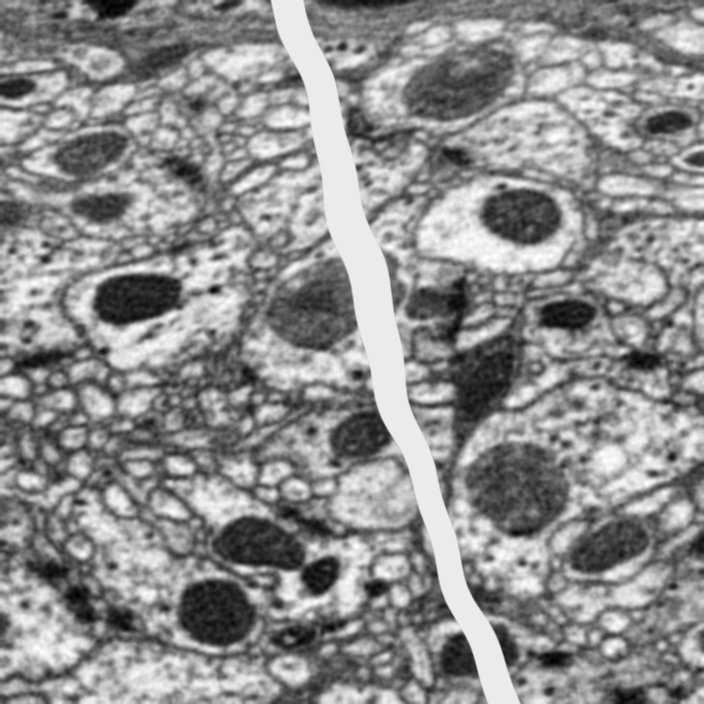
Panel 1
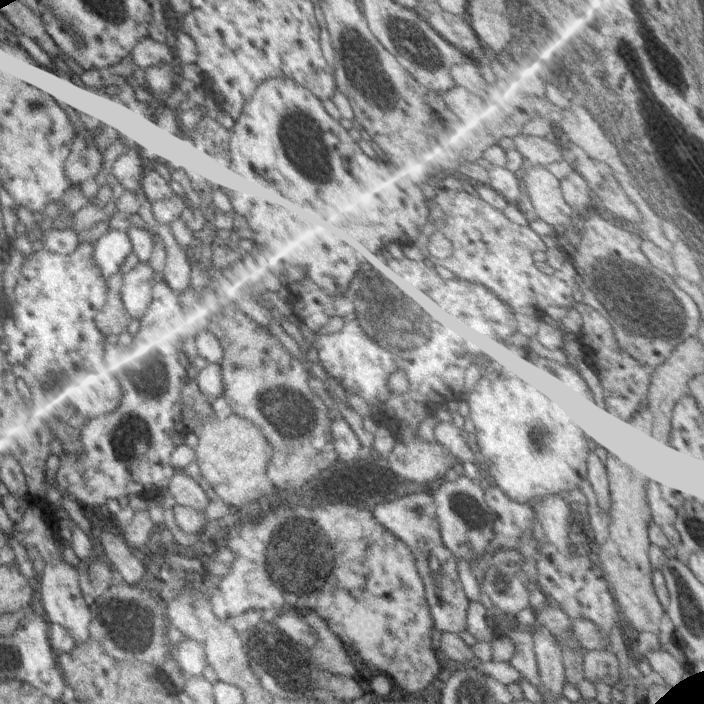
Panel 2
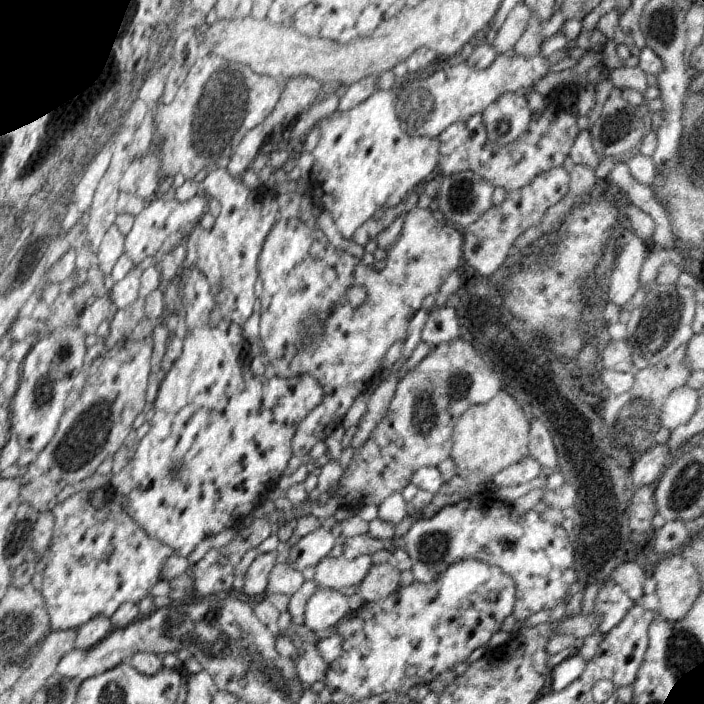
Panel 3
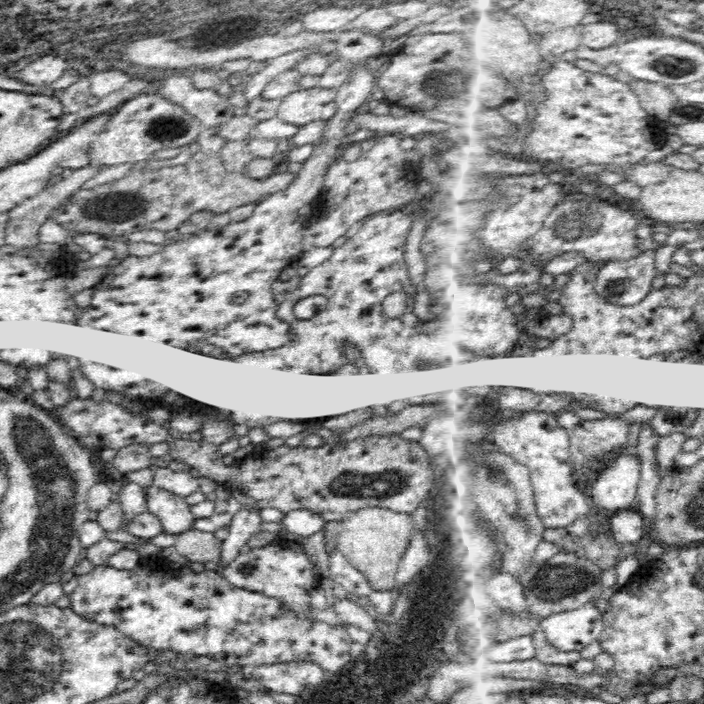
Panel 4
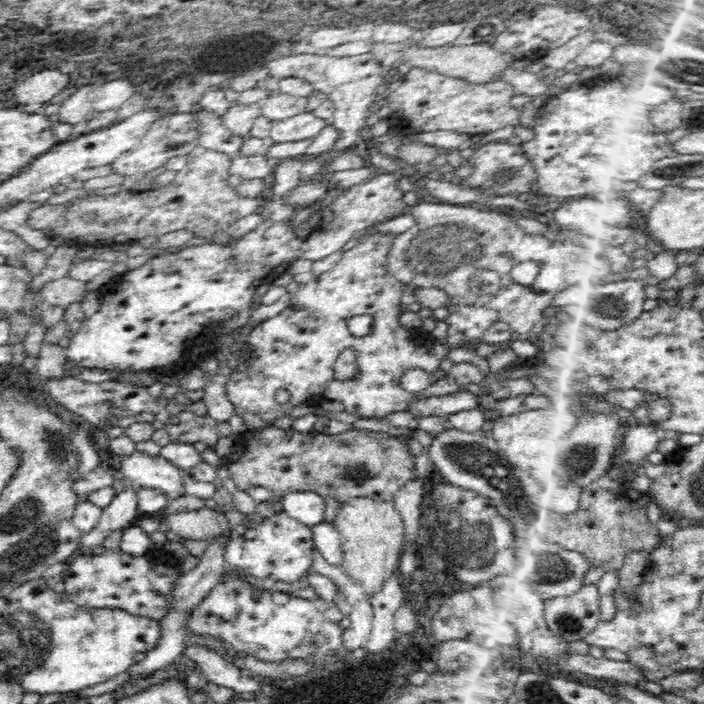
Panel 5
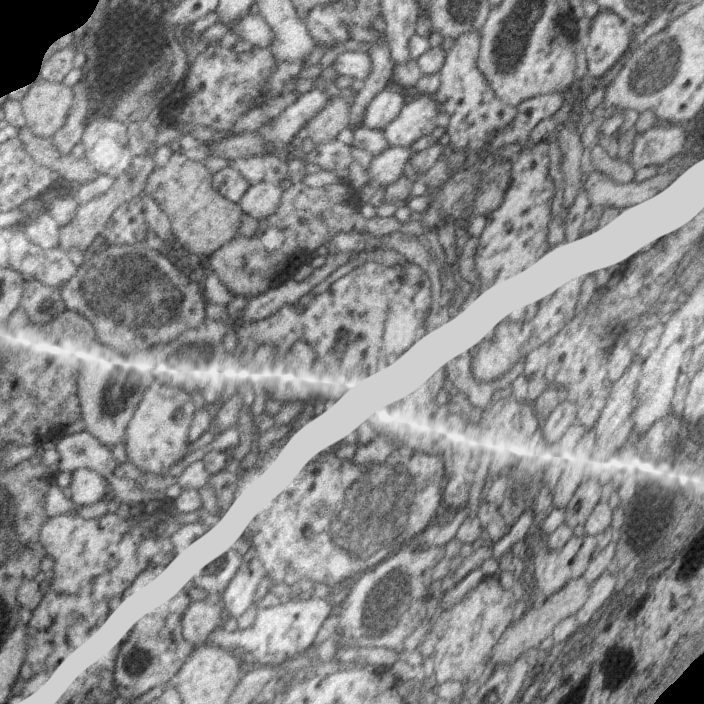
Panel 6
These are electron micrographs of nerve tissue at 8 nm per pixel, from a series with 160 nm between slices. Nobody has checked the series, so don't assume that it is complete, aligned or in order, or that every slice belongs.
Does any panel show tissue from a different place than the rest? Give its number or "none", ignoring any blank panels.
none

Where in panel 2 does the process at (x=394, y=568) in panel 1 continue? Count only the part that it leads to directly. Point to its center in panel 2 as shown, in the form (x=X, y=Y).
(x=186, y=492)

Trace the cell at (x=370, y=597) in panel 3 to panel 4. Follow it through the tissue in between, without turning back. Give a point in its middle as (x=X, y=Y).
(x=202, y=547)

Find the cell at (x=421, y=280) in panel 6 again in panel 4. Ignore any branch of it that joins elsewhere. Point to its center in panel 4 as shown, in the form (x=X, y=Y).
(x=370, y=267)

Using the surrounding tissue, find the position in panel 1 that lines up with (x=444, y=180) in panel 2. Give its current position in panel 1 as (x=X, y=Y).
(x=231, y=201)

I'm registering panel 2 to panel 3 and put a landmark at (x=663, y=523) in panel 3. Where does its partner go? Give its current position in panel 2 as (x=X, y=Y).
(x=80, y=595)

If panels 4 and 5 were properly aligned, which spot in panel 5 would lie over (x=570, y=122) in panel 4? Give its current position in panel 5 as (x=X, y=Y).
(x=567, y=143)

